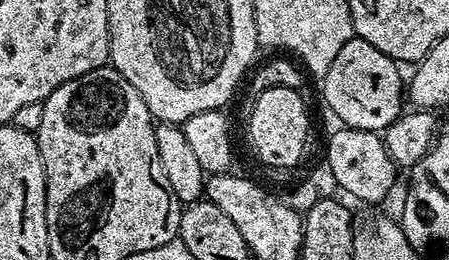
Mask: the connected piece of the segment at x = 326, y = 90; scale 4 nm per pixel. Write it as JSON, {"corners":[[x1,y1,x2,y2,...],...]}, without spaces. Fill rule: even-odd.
{"corners":[[352,37,333,57,333,65,321,77,322,102,337,113,340,124,359,131,382,133,405,111,405,79,399,76,400,64,373,49,369,41]]}

